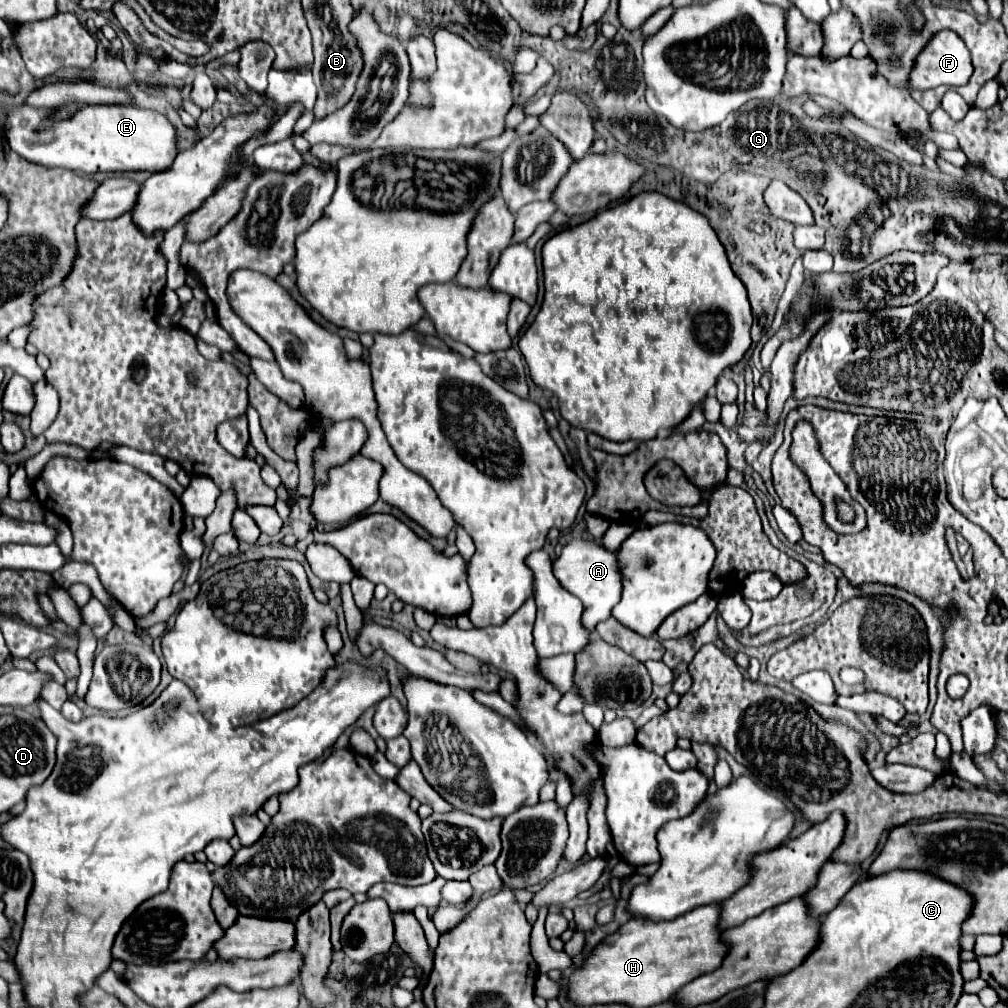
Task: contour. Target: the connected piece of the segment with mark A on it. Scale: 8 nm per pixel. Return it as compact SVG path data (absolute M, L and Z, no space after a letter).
M573 539L573 541L569 541L563 547L563 551L561 551L559 559L557 559L555 575L557 575L559 583L563 583L563 587L567 591L571 591L575 597L579 597L583 601L583 605L585 605L583 625L589 631L593 631L597 623L607 621L611 617L611 609L621 599L623 585L621 585L619 553L605 549L597 541L585 541L585 539Z

